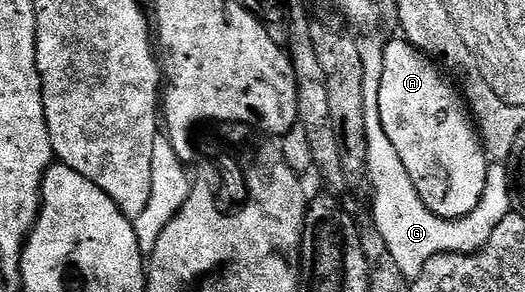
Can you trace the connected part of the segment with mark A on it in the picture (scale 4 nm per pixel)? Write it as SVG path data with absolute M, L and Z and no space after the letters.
M391 38L384 49L380 121L399 151L415 189L439 218L465 220L477 212L487 180L488 156L458 91L409 39Z

